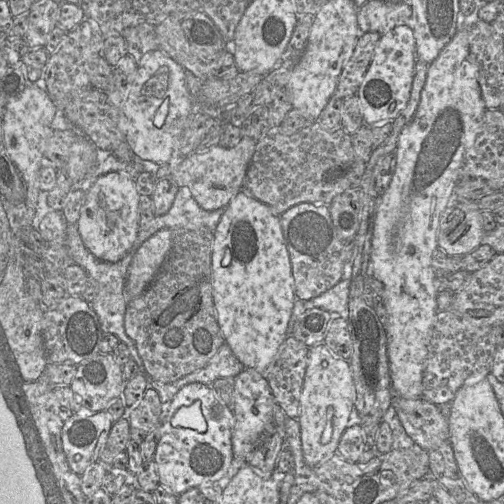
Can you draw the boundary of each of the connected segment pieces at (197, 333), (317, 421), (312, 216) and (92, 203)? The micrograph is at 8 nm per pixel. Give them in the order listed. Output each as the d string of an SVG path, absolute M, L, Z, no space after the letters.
M208 228L173 231L171 248L154 280L137 297L129 300L124 327L134 342L149 376L162 383L172 383L204 366L225 343L216 320L212 296L211 256L214 232Z
M324 342L310 347L297 418L301 427L303 456L308 466L317 467L337 453L354 408L355 386L349 363L332 354Z
M299 203L287 209L279 217L283 238L289 252L296 299L309 300L336 285L343 276L342 251L345 244L333 225L329 206Z
M108 172L99 176L86 190L85 200L80 210L77 229L86 248L98 259L117 262L132 248L139 230L138 203L140 195L136 190L135 178L123 172Z

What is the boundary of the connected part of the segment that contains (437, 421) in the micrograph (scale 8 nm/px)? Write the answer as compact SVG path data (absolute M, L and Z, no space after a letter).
M393 394L392 406L407 435L421 449L430 452L449 441L448 419L441 414L437 405L425 399L410 400Z

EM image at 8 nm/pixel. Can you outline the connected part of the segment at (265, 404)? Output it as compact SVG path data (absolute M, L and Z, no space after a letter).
M245 368L235 377L232 410L234 413L234 430L232 436L233 461L227 475L218 482L224 489L239 469L247 464L247 457L257 444L273 430L274 398L267 379L252 368Z

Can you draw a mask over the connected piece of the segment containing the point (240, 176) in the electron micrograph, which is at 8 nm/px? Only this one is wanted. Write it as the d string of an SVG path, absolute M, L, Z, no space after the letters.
M243 136L234 147L212 146L203 152L193 152L174 160L171 179L179 186L189 188L198 205L207 211L225 208L243 188L244 178L256 149L257 141Z

